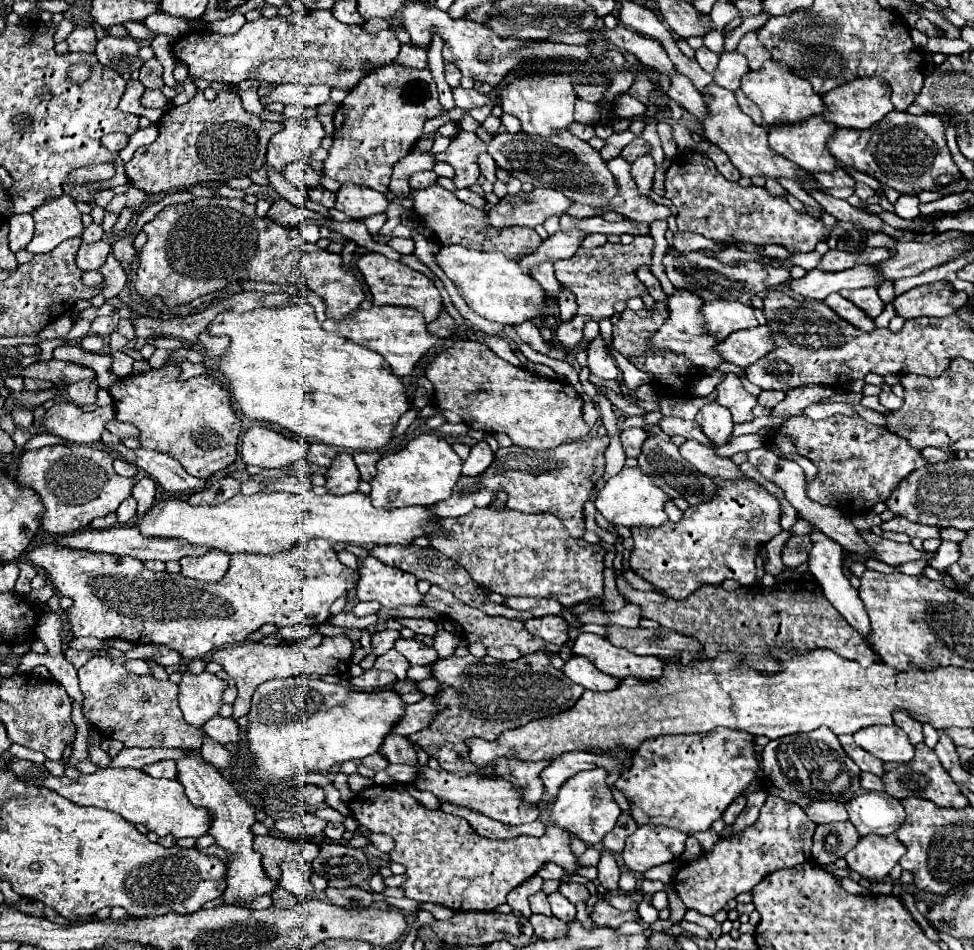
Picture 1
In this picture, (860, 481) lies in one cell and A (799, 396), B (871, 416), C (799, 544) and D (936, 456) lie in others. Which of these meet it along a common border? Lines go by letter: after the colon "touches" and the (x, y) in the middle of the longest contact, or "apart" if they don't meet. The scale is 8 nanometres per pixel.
A: touches (794, 415)
B: touches (869, 422)
C: apart
D: touches (923, 456)

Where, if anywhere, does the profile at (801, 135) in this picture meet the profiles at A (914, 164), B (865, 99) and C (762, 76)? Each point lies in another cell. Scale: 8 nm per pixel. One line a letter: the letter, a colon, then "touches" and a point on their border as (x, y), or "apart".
A: touches (827, 146)
B: touches (829, 121)
C: touches (795, 122)

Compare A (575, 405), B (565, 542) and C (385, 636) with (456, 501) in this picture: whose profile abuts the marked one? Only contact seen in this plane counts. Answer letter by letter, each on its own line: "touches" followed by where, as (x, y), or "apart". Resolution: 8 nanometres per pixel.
A: touches (548, 448)
B: touches (547, 513)
C: apart

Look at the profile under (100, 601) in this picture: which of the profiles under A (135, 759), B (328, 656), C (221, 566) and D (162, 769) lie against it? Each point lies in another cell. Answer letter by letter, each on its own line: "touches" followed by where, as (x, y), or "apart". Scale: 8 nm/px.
A: apart
B: touches (231, 644)
C: touches (205, 580)
D: apart

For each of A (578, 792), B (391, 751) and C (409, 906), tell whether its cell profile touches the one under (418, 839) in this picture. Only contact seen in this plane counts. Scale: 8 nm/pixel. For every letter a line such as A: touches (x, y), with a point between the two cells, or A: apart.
A: touches (563, 829)
B: apart
C: touches (411, 899)

